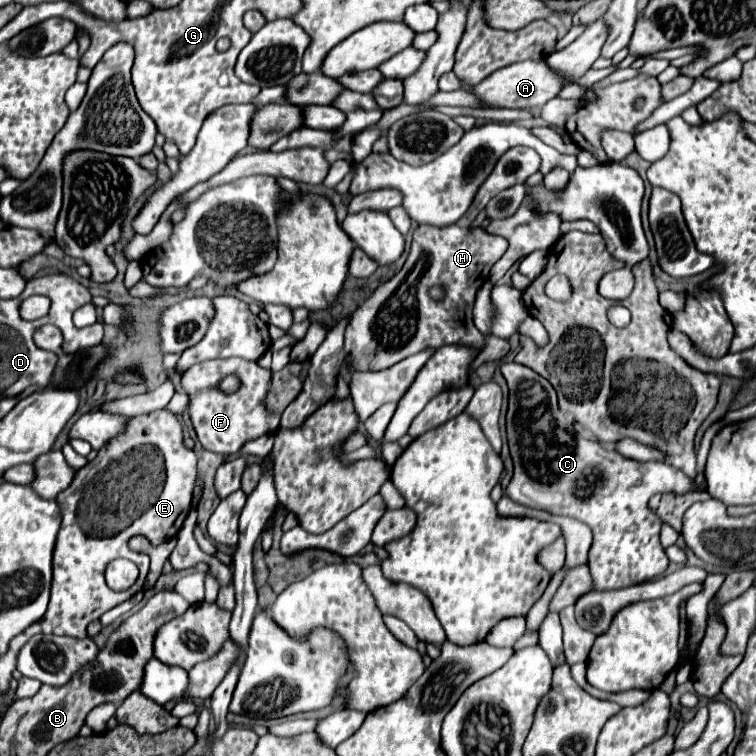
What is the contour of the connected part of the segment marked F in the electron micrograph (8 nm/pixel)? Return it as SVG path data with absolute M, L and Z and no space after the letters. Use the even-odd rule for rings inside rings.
M216 359L206 363L192 365L181 376L181 385L184 391L190 395L190 419L194 425L194 431L198 435L198 441L208 451L220 453L220 455L234 455L238 453L246 443L274 433L280 427L282 413L272 413L266 407L266 397L272 387L272 373L270 369L260 367L254 361L244 359ZM235 373L240 375L240 389L232 395L224 395L222 391L216 391L216 385L226 375Z

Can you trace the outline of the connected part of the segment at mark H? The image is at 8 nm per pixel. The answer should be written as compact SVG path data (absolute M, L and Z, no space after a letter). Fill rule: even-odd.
M512 147L508 149L500 161L496 163L492 175L480 187L476 195L476 203L472 203L472 211L460 219L460 223L454 223L452 227L418 227L414 231L414 245L410 249L410 255L404 263L404 267L386 283L382 283L366 301L364 305L350 317L350 323L344 333L344 353L346 353L346 363L352 365L356 371L382 371L392 367L394 363L426 349L426 347L442 347L448 343L462 343L462 345L472 345L476 349L482 349L484 345L484 335L474 327L472 323L472 305L476 299L476 291L488 281L488 271L490 267L504 255L508 249L508 241L504 237L492 235L480 227L472 227L476 215L486 207L486 203L498 195L502 189L508 189L516 183L524 183L530 175L534 175L540 167L540 155L530 149L530 147ZM432 287L444 287L444 297L434 299L430 295Z

